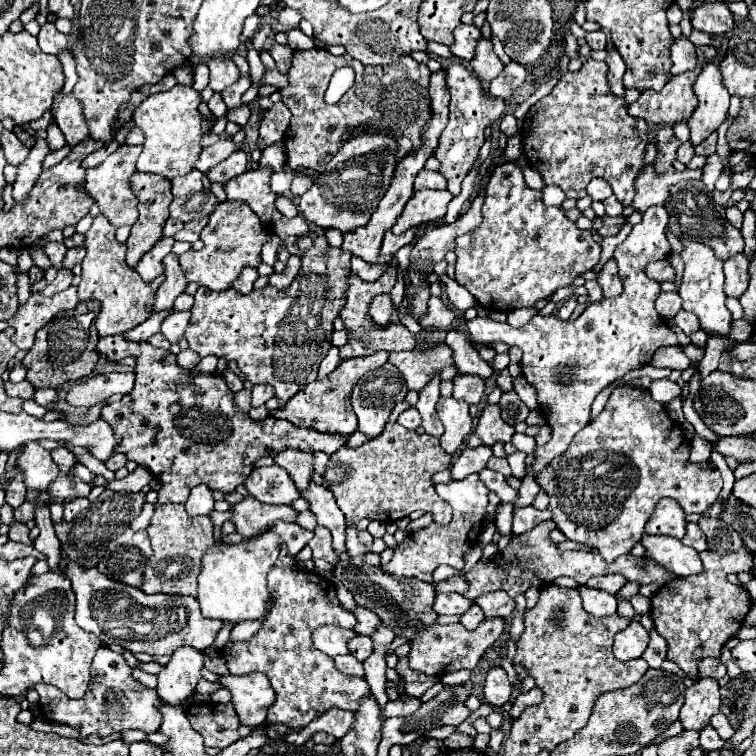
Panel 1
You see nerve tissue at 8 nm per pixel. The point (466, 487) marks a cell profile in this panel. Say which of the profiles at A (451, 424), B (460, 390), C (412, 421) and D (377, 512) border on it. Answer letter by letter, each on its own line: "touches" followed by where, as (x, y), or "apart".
A: apart
B: apart
C: apart
D: touches (448, 504)

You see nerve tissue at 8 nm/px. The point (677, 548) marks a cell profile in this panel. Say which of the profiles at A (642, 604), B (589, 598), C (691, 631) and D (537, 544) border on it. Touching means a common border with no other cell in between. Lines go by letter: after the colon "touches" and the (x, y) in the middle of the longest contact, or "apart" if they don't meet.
A: apart
B: apart
C: touches (696, 573)
D: touches (658, 565)

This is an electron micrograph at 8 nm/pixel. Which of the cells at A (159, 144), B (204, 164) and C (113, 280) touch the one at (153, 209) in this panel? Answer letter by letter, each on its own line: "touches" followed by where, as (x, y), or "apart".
A: touches (154, 174)
B: apart
C: touches (125, 258)

